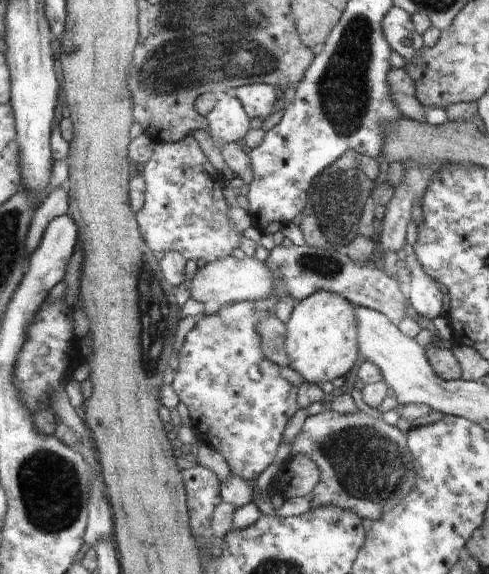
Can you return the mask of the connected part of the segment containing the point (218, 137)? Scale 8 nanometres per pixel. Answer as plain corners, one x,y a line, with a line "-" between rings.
218,94
214,109
208,113
210,135
218,149
224,149
226,143
236,143
249,133
250,118
246,115
242,103
228,94

